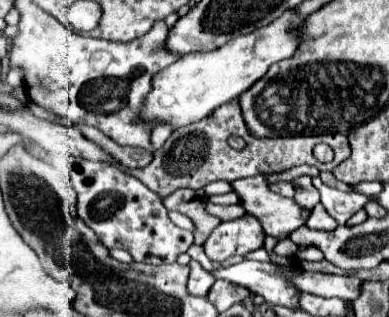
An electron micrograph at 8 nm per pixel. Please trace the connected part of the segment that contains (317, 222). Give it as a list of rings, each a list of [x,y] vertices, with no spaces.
[[[316,205],[312,209],[312,215],[308,217],[308,223],[306,223],[310,229],[318,229],[318,231],[332,231],[338,223],[326,213],[326,209],[322,205]]]

